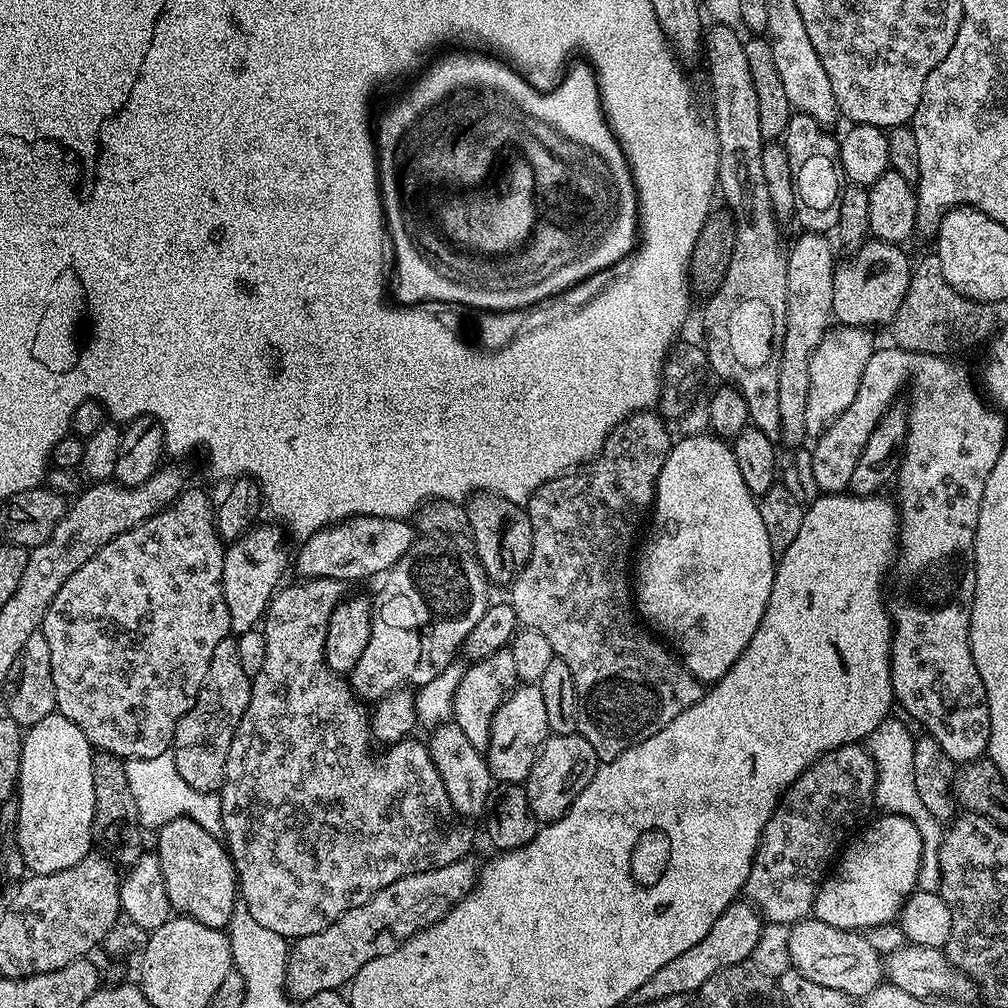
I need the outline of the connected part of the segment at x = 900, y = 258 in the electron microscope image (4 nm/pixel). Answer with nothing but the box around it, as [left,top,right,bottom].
[832,238,913,329]

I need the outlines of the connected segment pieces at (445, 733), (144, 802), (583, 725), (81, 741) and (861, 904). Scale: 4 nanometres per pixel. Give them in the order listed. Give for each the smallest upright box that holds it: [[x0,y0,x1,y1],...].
[[426,722,494,822],[124,751,223,837],[510,410,706,762],[17,714,94,876],[812,814,924,932]]

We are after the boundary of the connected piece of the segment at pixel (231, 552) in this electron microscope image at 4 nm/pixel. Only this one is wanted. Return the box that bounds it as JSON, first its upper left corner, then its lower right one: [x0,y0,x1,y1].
[222,523,290,633]

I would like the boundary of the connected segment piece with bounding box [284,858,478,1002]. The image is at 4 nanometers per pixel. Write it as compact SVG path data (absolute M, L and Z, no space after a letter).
M472 858L403 876L398 882L390 882L390 886L378 890L370 902L342 914L342 918L326 930L300 937L288 950L284 984L288 996L299 1002L314 998L314 994L334 992L351 985L366 962L397 948L402 940L409 940L415 932L423 932L440 921L466 893L471 892L477 879L478 864Z

